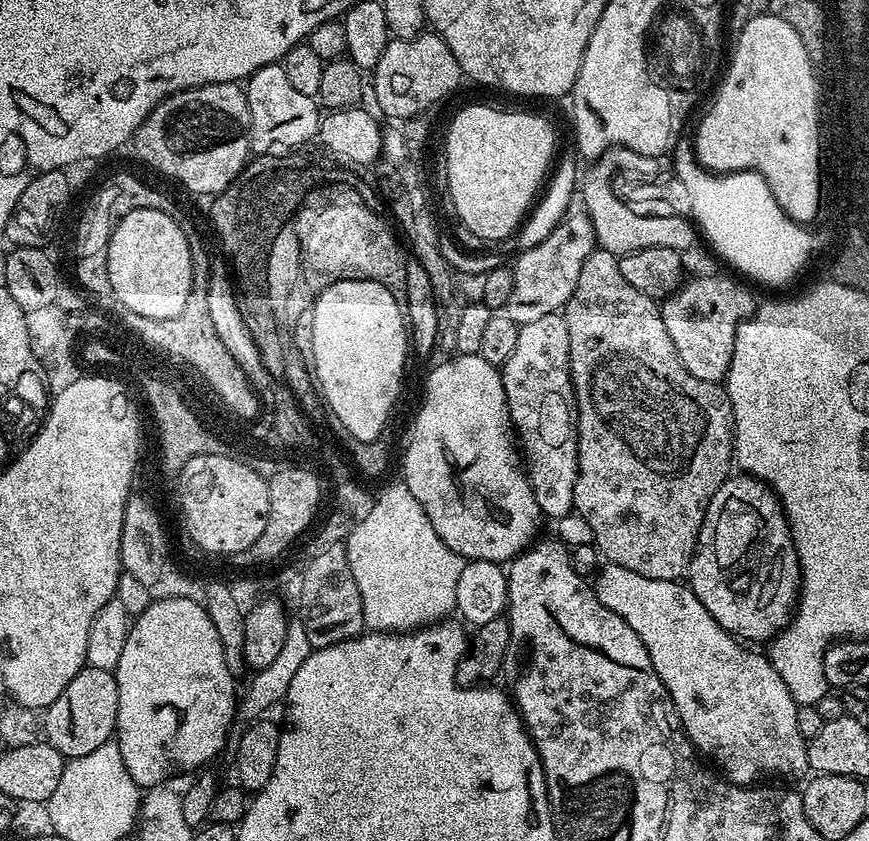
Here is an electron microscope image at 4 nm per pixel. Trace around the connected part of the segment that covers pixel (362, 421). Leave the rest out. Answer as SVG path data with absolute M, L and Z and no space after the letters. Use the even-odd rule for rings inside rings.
M347 278L336 280L326 288L320 289L320 296L316 299L316 305L312 311L313 322L313 354L316 363L316 383L319 387L320 394L329 406L330 412L335 416L336 421L342 422L346 430L353 436L356 441L369 443L372 440L379 440L385 435L384 427L388 424L388 415L392 412L392 407L396 404L396 399L400 396L400 383L404 380L404 363L410 357L409 330L406 327L405 313L398 306L394 294L386 290L373 280L349 280Z

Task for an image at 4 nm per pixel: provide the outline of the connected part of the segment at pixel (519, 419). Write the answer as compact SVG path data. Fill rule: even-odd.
M550 312L542 318L534 318L534 322L520 325L514 350L499 369L508 399L508 412L512 416L512 427L522 449L528 481L534 490L534 498L541 513L549 518L564 516L573 511L574 482L578 474L578 446L573 408L576 392L572 389L572 373L567 369L569 358L570 334L566 334L566 322L560 312Z

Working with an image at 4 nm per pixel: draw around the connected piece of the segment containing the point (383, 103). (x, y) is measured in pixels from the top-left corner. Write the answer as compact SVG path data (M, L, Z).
M428 30L409 40L389 39L371 76L370 92L376 95L377 106L386 115L402 122L411 121L424 114L431 104L436 104L443 96L450 95L455 90L456 83L462 80L458 62L454 54L450 54L450 46L446 46L441 36Z

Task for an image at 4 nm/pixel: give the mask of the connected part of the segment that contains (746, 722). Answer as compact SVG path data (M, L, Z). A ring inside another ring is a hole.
M605 563L595 573L594 587L598 602L614 610L642 638L642 646L646 646L650 662L670 694L684 733L701 757L711 761L733 784L745 786L763 781L763 776L800 776L809 771L808 741L798 734L798 705L786 690L786 682L782 682L765 653L763 656L743 648L748 646L720 626L687 583L646 578L626 570L626 566Z

